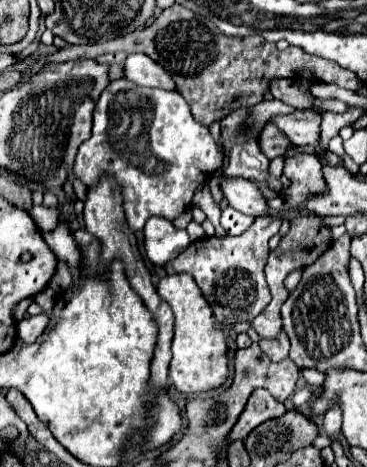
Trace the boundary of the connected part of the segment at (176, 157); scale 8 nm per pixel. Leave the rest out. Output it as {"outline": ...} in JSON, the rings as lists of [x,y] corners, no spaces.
{"outline":[[[116,79],[104,89],[96,103],[92,137],[84,141],[78,149],[74,175],[86,187],[94,187],[104,175],[112,175],[114,181],[120,185],[124,197],[122,209],[126,215],[126,223],[132,229],[132,233],[138,233],[152,215],[160,215],[170,221],[180,217],[180,213],[184,213],[186,207],[190,207],[196,187],[210,179],[210,173],[214,173],[220,165],[222,155],[214,145],[208,127],[194,121],[190,107],[180,93],[138,87],[132,81]]]}

